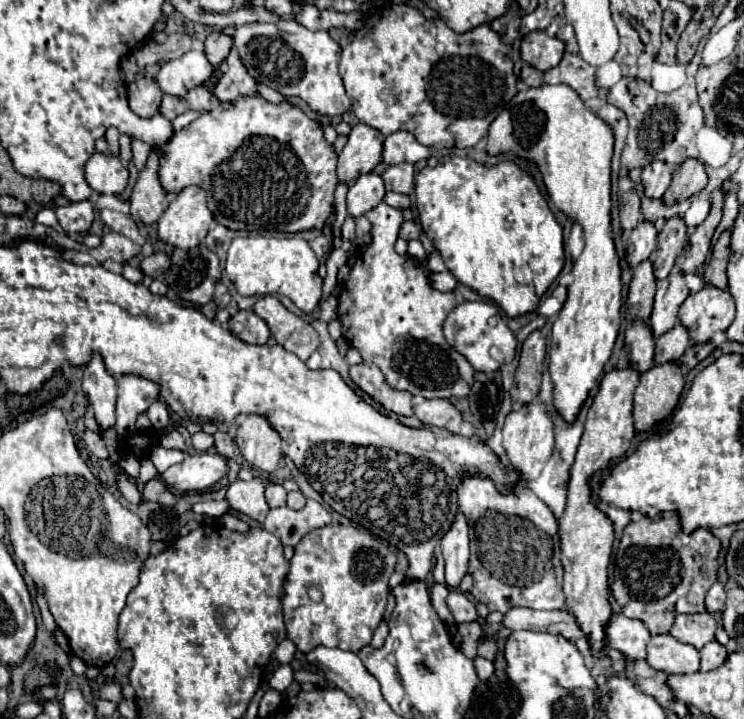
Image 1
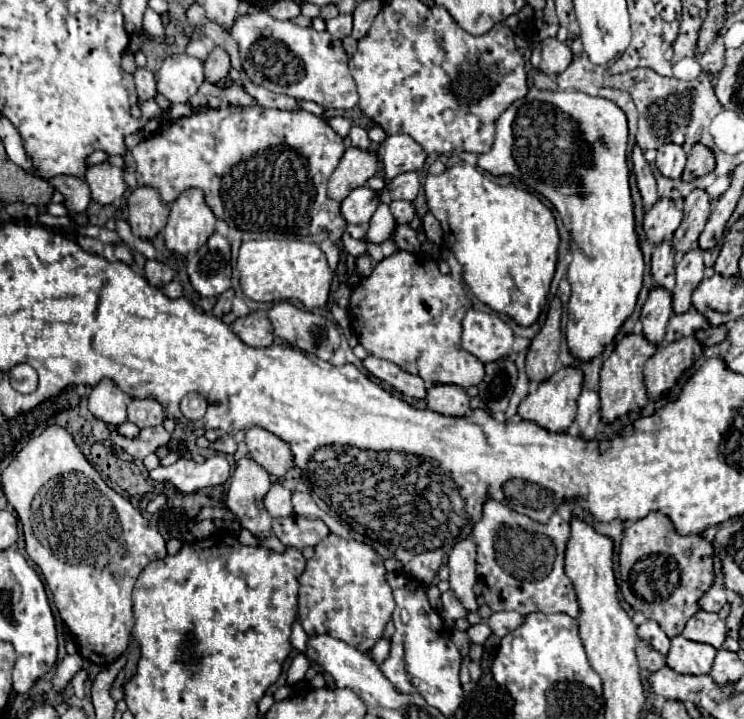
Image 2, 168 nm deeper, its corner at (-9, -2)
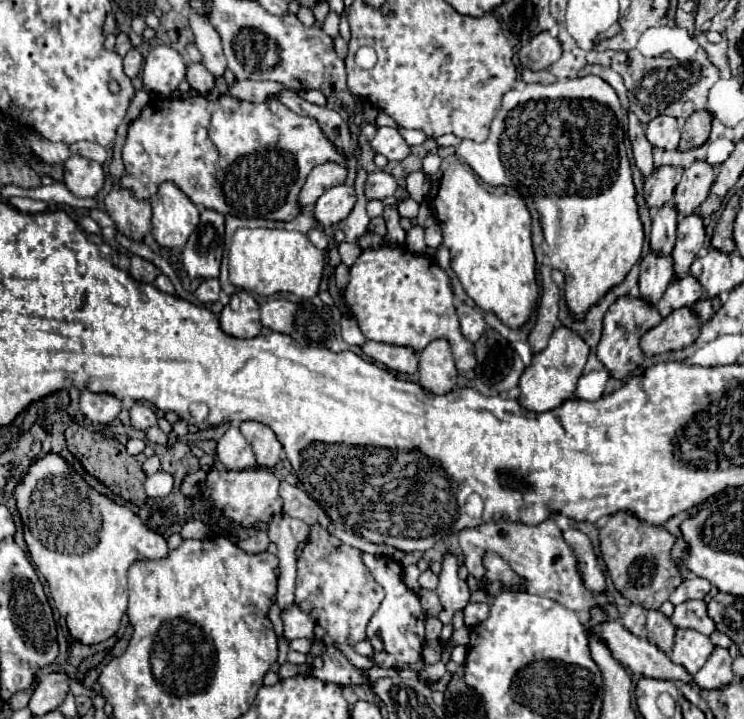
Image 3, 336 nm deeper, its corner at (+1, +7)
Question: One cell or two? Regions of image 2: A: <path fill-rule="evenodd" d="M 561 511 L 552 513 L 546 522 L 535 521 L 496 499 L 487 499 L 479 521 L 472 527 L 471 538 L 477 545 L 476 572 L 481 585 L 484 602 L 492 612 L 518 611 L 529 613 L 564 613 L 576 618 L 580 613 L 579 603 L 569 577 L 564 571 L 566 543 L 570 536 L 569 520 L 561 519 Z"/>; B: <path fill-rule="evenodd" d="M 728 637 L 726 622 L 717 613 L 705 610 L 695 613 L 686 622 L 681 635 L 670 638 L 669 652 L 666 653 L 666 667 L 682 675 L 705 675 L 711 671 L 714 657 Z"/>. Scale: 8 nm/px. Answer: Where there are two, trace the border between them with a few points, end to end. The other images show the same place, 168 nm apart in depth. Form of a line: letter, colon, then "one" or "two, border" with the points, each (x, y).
A: one
B: two, border (680, 635), (688, 640), (710, 644), (717, 649)

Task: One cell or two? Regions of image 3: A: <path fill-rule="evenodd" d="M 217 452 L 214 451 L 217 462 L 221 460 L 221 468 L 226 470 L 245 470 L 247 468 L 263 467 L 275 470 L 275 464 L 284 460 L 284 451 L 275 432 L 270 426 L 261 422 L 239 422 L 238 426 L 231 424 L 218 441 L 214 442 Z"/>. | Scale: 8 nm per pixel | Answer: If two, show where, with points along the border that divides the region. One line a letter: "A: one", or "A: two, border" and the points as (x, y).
A: two, border (238, 425), (240, 433), (252, 449), (257, 465)

